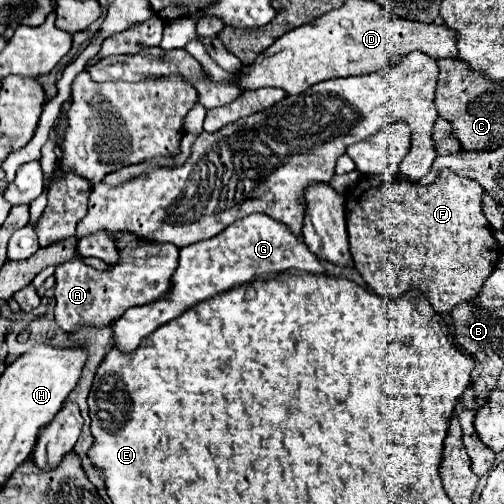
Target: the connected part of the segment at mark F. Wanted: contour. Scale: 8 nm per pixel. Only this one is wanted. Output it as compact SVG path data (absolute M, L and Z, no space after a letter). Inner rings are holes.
M442 170L430 186L420 186L418 182L410 182L402 176L364 176L344 194L350 252L356 270L376 294L388 300L400 298L406 290L410 290L410 286L420 290L436 314L448 314L458 302L474 300L500 256L500 246L492 236L486 216L482 214L482 194L484 190L478 182L456 176L450 170Z

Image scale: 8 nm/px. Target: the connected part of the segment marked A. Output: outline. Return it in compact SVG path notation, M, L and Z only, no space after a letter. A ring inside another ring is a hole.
M120 236L120 264L110 266L108 272L91 272L79 259L56 266L56 324L74 334L82 324L90 328L104 328L118 320L128 308L156 302L168 294L172 272L178 264L178 248L174 244L138 244L134 236Z

